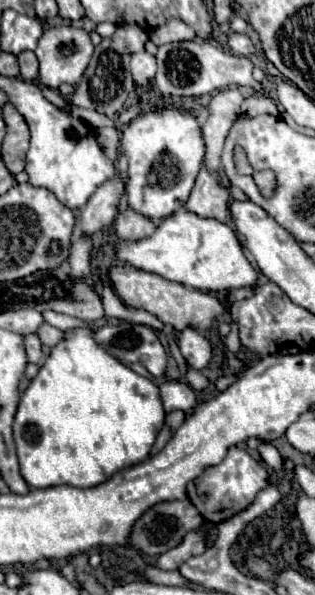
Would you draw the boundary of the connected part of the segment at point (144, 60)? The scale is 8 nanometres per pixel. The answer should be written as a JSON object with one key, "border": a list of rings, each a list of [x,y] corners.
{"border":[[[141,50],[141,52],[135,52],[131,56],[131,74],[133,74],[133,80],[135,84],[139,86],[147,86],[151,82],[151,78],[155,76],[155,56],[149,54],[147,50]]]}

